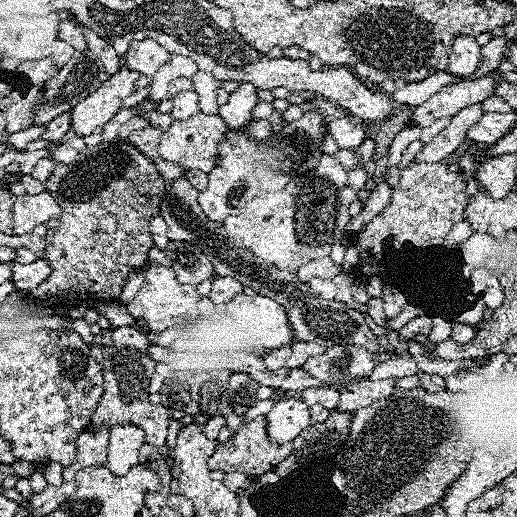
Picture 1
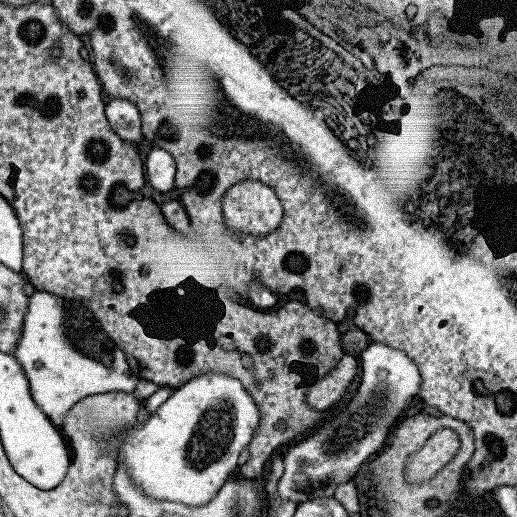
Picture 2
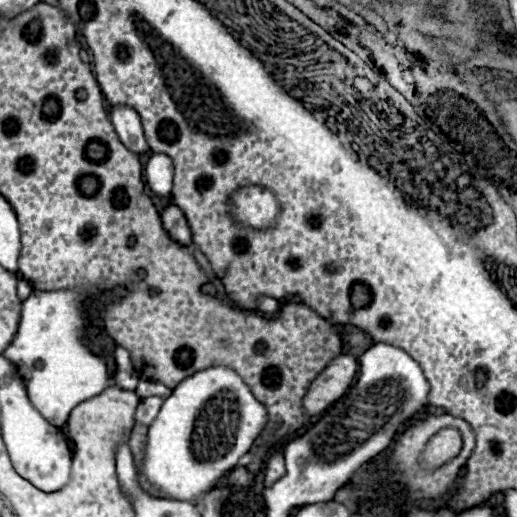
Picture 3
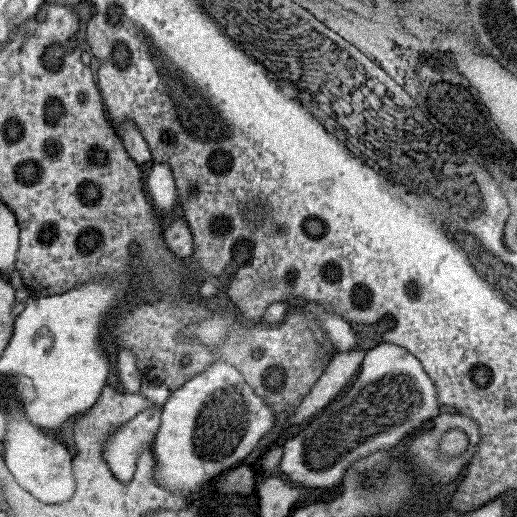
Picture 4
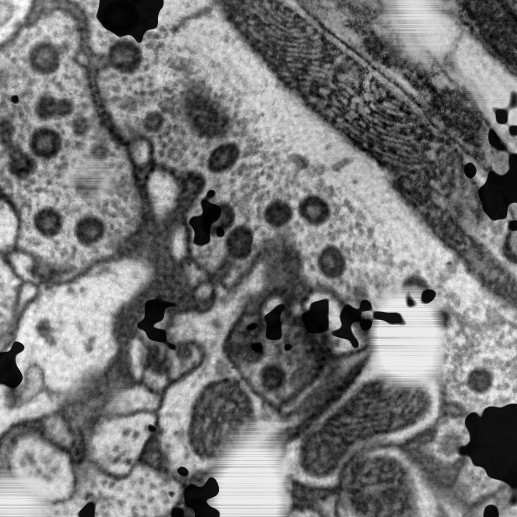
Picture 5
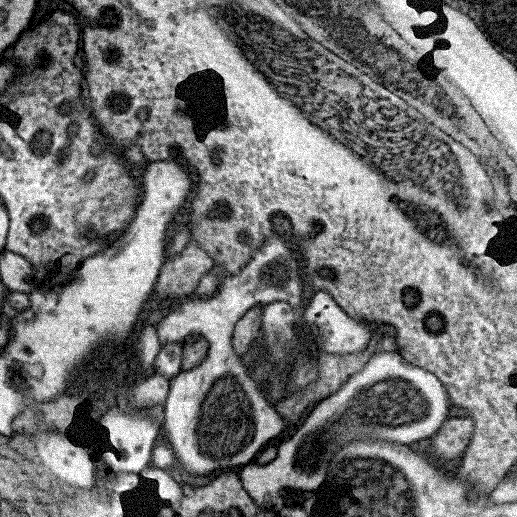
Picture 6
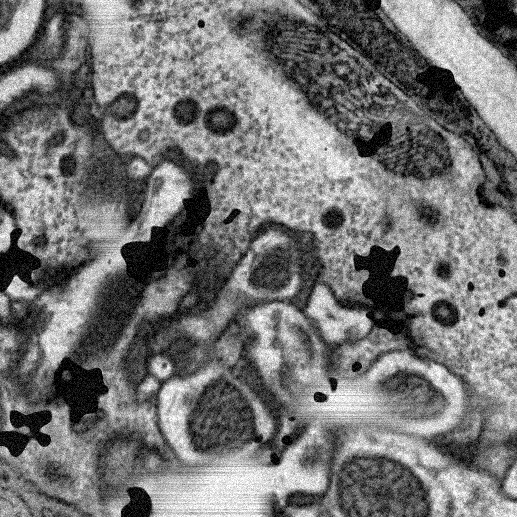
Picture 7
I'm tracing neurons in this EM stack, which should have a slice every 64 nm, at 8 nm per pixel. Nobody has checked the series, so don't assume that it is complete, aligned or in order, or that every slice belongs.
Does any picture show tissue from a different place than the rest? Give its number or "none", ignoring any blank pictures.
1

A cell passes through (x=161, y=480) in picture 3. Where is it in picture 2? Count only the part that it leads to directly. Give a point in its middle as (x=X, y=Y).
(x=185, y=453)

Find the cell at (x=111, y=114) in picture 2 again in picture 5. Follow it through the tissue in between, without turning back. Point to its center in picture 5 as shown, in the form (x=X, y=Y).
(x=142, y=153)

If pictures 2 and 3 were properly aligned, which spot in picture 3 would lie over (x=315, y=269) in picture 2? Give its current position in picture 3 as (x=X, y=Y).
(x=315, y=269)

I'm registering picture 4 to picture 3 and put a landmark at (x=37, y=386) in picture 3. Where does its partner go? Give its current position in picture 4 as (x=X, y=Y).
(x=35, y=393)

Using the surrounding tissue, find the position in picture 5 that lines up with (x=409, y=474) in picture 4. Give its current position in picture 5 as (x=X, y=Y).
(x=405, y=474)

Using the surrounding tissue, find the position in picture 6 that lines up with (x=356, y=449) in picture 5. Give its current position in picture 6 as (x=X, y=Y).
(x=346, y=449)

